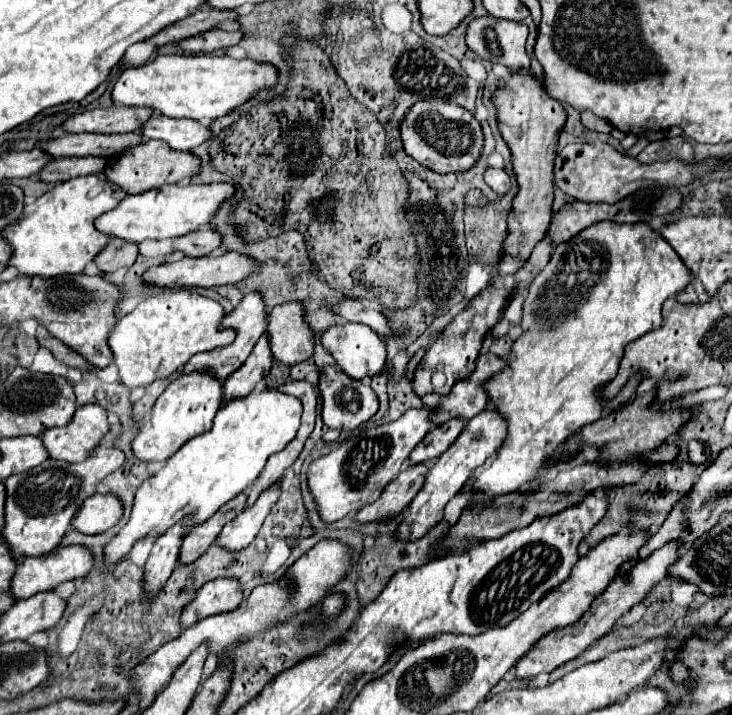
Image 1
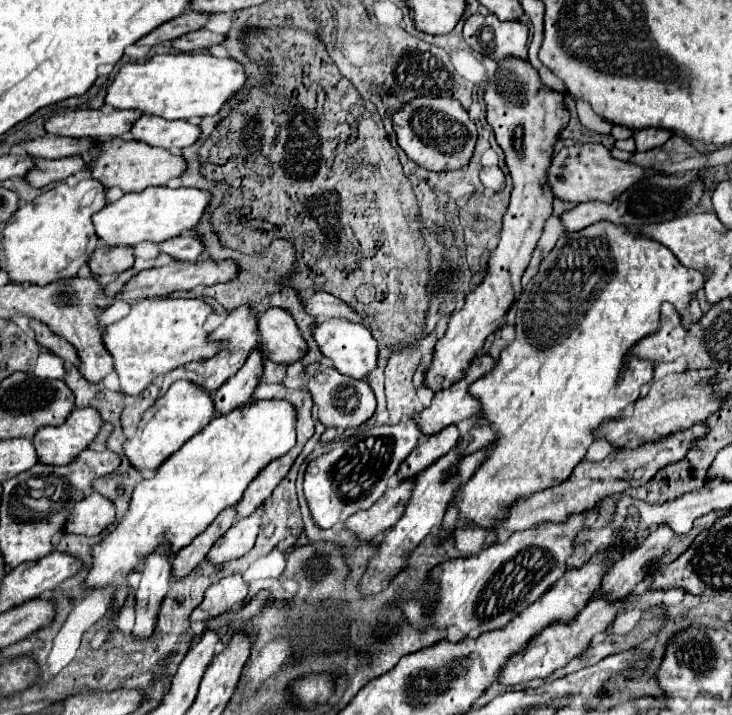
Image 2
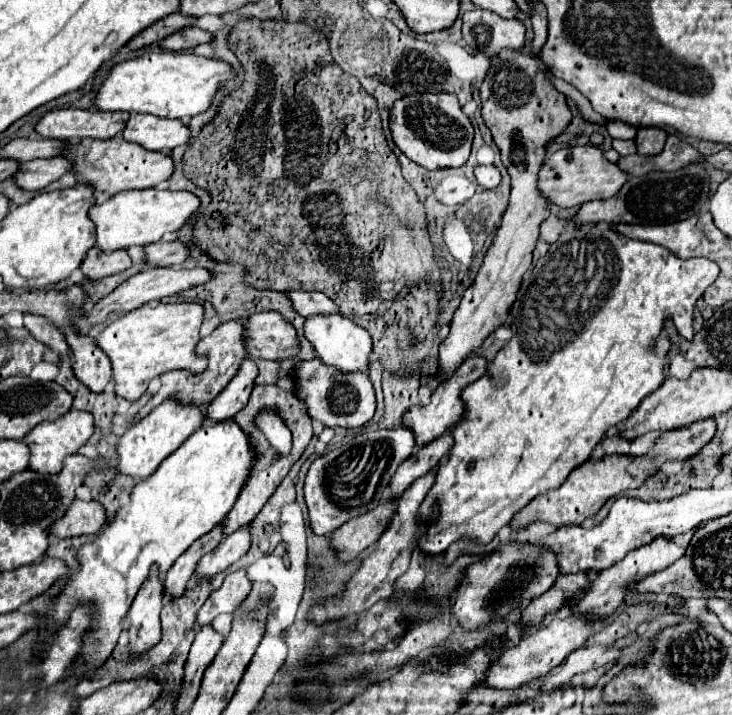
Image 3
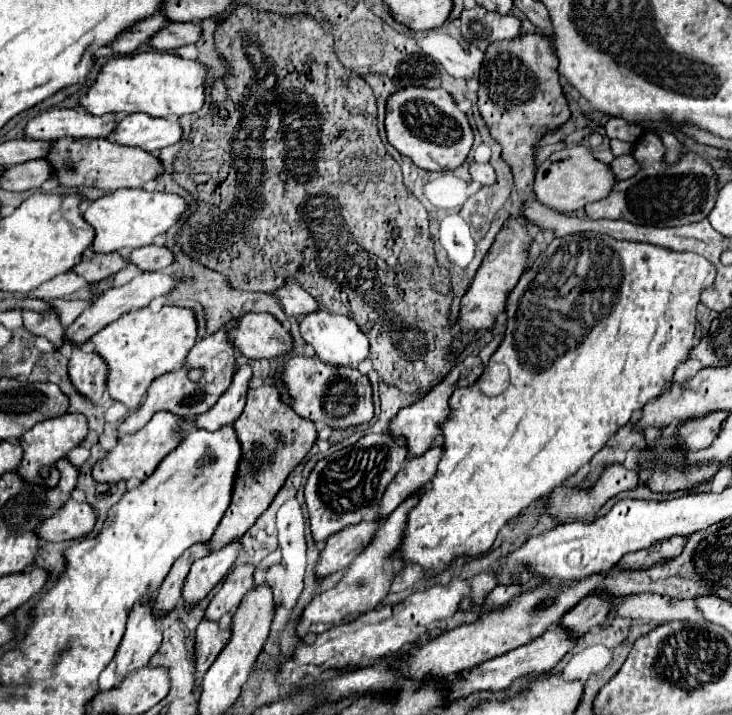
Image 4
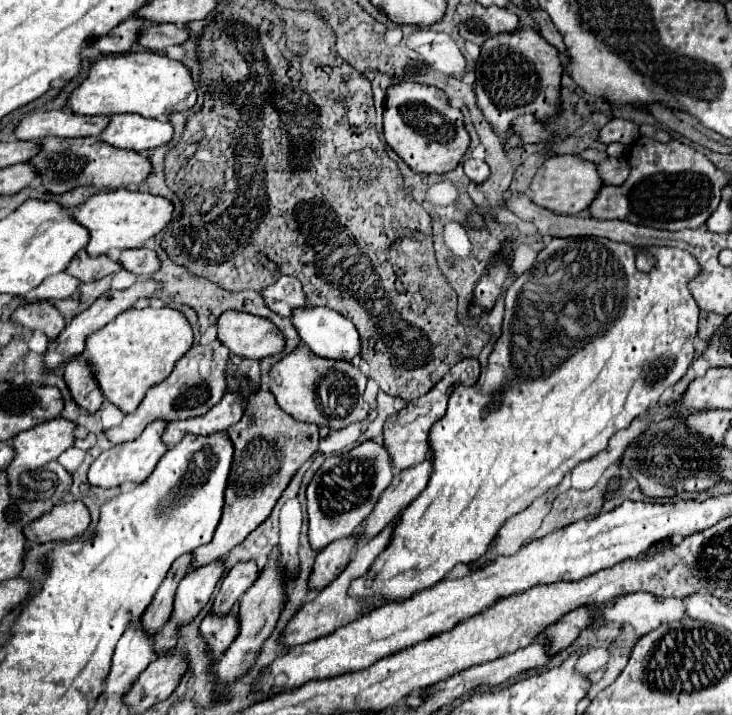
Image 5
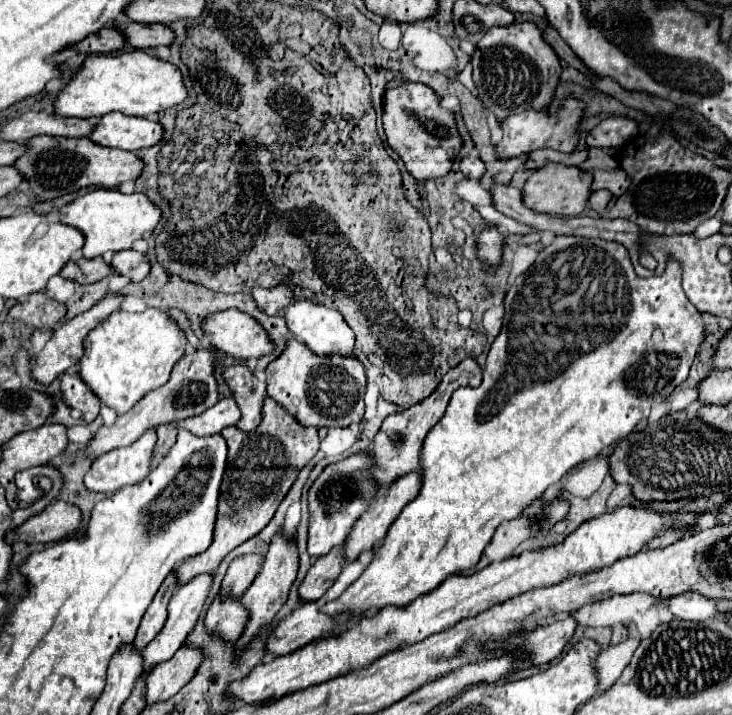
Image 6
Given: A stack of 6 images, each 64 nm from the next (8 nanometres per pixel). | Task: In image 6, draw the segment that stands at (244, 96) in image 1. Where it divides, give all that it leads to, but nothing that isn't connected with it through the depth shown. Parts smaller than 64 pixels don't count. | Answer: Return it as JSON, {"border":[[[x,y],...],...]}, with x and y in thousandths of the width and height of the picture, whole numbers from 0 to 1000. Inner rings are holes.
{"border":[[[169,70],[158,76],[120,78],[90,123],[77,134],[74,159],[101,165],[137,165],[139,157],[167,157],[172,162],[210,165],[219,154],[249,145],[257,129],[240,92],[202,78],[197,70]]]}

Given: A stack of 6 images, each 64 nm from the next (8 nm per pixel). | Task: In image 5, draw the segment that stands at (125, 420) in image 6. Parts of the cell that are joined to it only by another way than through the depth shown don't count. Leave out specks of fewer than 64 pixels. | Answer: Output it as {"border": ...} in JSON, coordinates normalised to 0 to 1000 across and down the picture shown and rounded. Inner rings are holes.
{"border":[[[292,476],[284,484],[273,484],[273,481],[262,484],[254,492],[254,498],[240,506],[235,523],[224,534],[205,543],[199,548],[197,559],[191,562],[191,568],[183,576],[172,579],[161,596],[142,601],[142,610],[153,621],[167,621],[167,618],[186,615],[208,587],[235,590],[235,587],[251,587],[251,585],[265,585],[265,582],[281,579],[292,565],[301,562],[301,557],[309,548],[306,520],[309,520],[311,498],[314,498],[314,492],[298,476]]]}

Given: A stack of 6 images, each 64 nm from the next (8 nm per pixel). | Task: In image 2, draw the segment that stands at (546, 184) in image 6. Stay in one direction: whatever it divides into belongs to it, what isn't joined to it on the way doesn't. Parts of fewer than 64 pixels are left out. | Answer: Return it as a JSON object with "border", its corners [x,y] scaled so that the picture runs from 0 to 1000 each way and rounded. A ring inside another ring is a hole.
{"border":[[[806,199],[806,201],[781,201],[768,207],[762,215],[754,218],[751,235],[746,241],[746,255],[757,271],[757,277],[765,277],[770,283],[806,283],[806,280],[820,280],[831,283],[847,274],[855,263],[869,257],[869,252],[880,249],[883,241],[874,238],[872,232],[855,229],[850,224],[839,224],[833,218],[833,210],[825,207],[822,201]]]}

